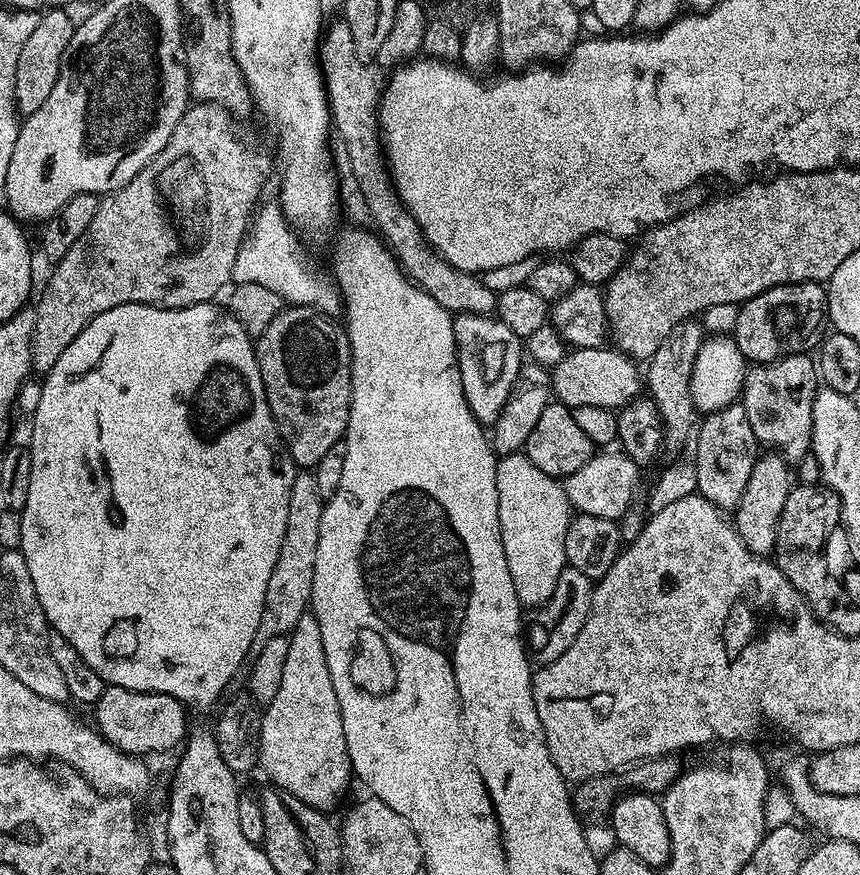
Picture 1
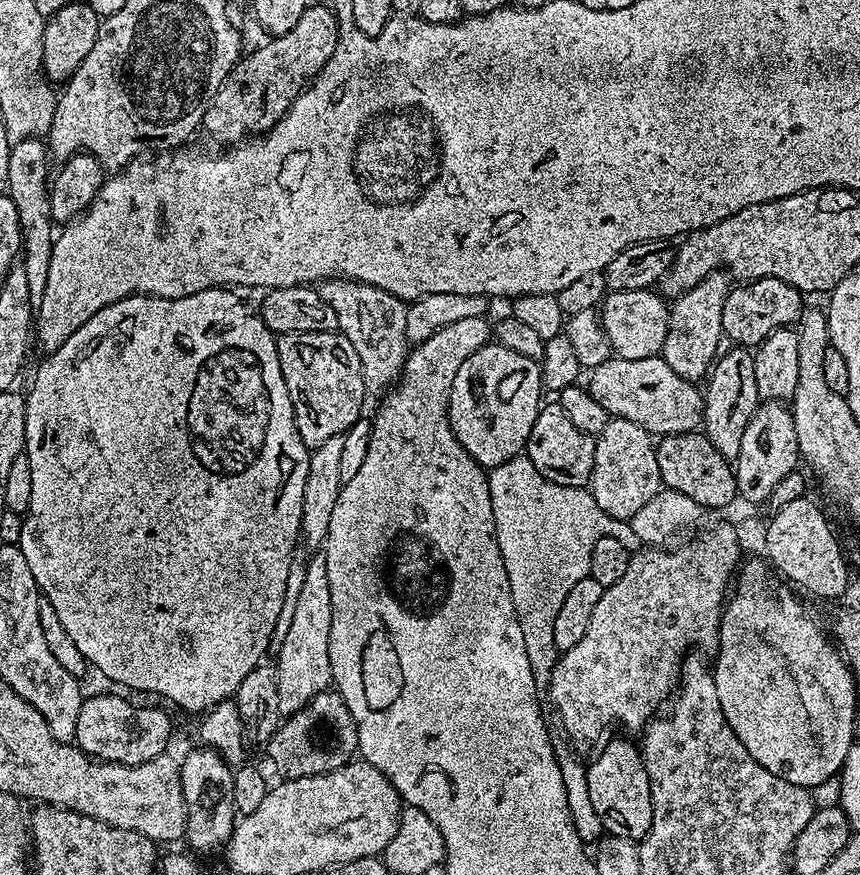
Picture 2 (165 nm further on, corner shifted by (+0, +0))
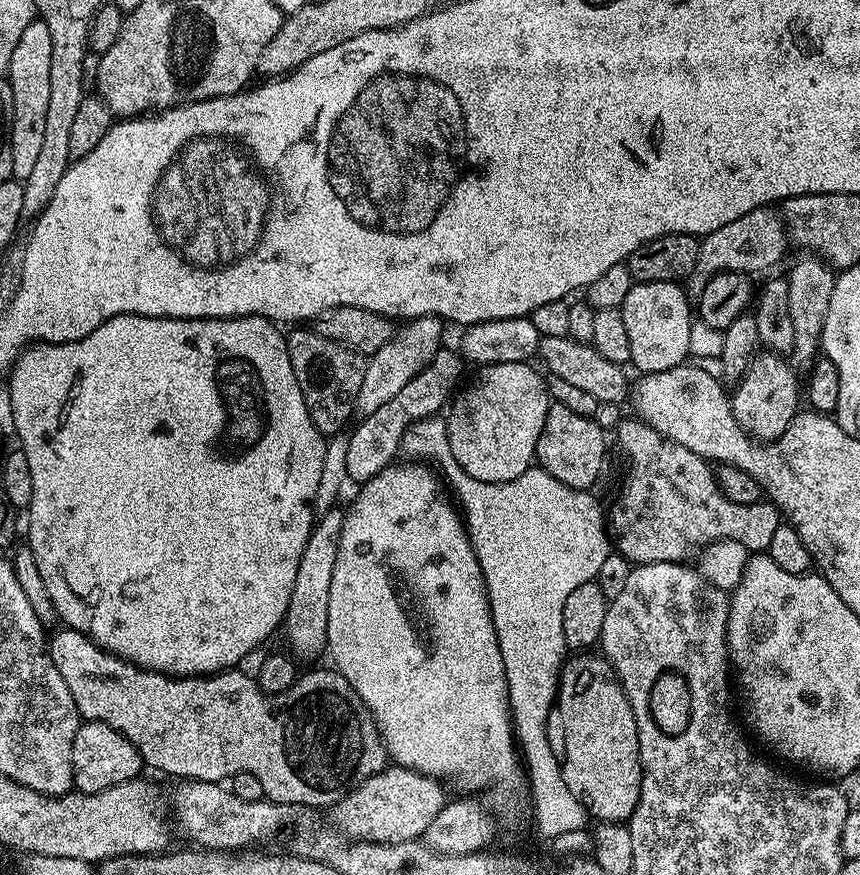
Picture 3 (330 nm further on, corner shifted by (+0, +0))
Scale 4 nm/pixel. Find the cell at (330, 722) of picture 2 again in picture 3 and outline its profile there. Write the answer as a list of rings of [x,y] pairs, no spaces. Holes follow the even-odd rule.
[[[60,626],[53,636],[51,633],[48,640],[48,652],[52,656],[58,674],[62,674],[62,682],[66,682],[70,690],[70,698],[74,698],[76,709],[80,711],[85,721],[101,720],[106,726],[118,730],[127,740],[131,741],[132,745],[140,751],[141,761],[147,767],[149,764],[150,767],[157,768],[160,772],[169,772],[172,776],[184,776],[180,778],[185,778],[187,781],[205,780],[211,784],[219,784],[231,781],[232,777],[238,775],[239,772],[253,772],[258,782],[262,782],[265,797],[272,803],[324,810],[322,808],[327,809],[329,806],[336,805],[347,792],[358,787],[366,778],[382,771],[389,759],[388,750],[384,747],[384,740],[380,737],[376,720],[370,714],[370,710],[362,702],[354,686],[350,686],[350,682],[346,682],[343,674],[331,667],[328,667],[329,669],[316,668],[313,672],[306,673],[305,676],[303,673],[296,679],[294,686],[290,686],[283,694],[269,694],[260,688],[255,675],[248,673],[247,676],[246,673],[240,672],[241,670],[225,670],[204,676],[172,676],[167,672],[151,672],[148,668],[141,668],[140,665],[133,664],[131,660],[124,660],[123,657],[98,647],[90,637],[83,636],[78,630],[67,626]]]

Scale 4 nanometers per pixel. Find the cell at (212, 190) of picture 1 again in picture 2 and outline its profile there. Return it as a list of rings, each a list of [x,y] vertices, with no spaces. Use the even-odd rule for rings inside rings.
[[[313,3],[304,9],[302,18],[294,22],[289,32],[273,35],[268,38],[261,48],[252,53],[241,55],[240,60],[230,70],[226,82],[214,94],[209,102],[208,109],[204,111],[203,131],[208,131],[218,143],[223,146],[235,146],[253,134],[265,134],[276,125],[290,110],[292,103],[304,93],[305,88],[315,80],[317,74],[330,62],[330,54],[339,45],[340,38],[337,32],[337,20],[331,7]]]

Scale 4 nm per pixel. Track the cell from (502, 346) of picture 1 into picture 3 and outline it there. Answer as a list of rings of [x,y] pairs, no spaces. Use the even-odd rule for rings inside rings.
[[[519,360],[485,364],[477,371],[480,373],[477,374],[476,381],[451,401],[446,412],[450,450],[458,466],[462,466],[462,470],[466,470],[470,478],[478,478],[478,482],[491,484],[510,482],[518,478],[518,474],[522,474],[527,468],[533,467],[536,460],[538,434],[542,434],[542,426],[546,422],[550,397],[545,377],[543,375],[540,377],[531,368],[532,366],[531,363]]]

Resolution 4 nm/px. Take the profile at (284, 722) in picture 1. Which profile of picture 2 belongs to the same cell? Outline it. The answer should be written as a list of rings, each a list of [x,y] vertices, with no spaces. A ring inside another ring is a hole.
[[[323,554],[311,557],[306,566],[306,578],[298,602],[294,602],[294,618],[286,642],[275,653],[274,667],[278,678],[278,706],[281,713],[291,714],[312,703],[312,699],[333,687],[330,670],[330,578],[326,578],[326,558]]]

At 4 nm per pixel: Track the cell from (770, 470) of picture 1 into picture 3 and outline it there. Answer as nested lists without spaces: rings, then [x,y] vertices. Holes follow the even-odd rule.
[[[764,350],[753,355],[752,363],[744,371],[731,393],[734,418],[748,431],[748,435],[761,441],[776,440],[790,426],[802,404],[802,384],[796,381],[796,372],[783,355]]]

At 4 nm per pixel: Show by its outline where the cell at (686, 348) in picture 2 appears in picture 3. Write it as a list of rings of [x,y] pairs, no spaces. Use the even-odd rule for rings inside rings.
[[[772,206],[750,210],[750,214],[742,214],[742,218],[734,218],[734,222],[718,226],[718,230],[700,240],[698,266],[686,281],[687,291],[699,294],[706,282],[710,282],[710,278],[720,272],[756,274],[759,268],[768,268],[778,263],[787,248],[790,248],[790,241],[783,215]]]

